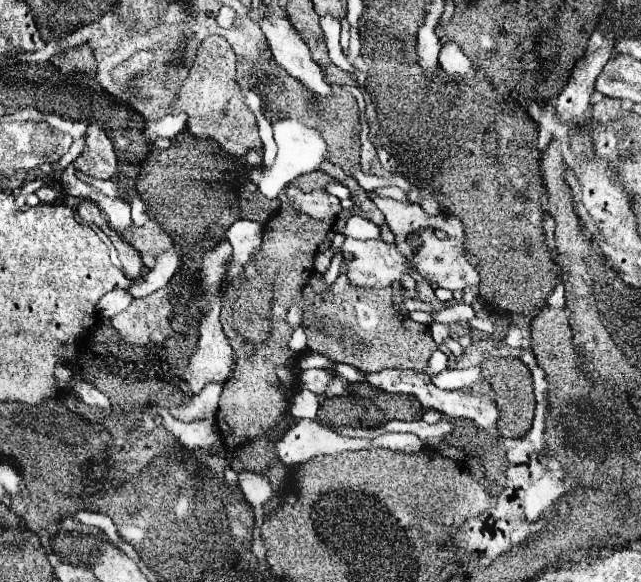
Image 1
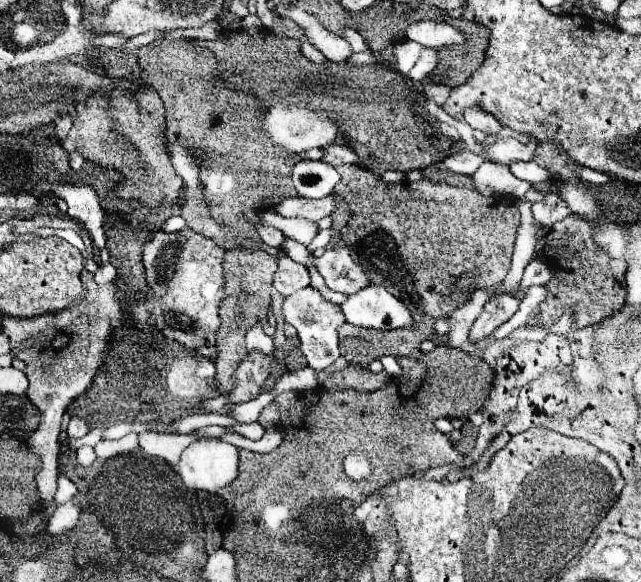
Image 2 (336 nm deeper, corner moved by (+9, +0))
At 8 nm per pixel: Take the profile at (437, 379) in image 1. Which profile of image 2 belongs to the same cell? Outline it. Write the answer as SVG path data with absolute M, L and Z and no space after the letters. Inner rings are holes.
M386 355L386 357L380 357L378 359L380 363L382 363L382 367L384 367L384 371L388 373L388 375L402 375L402 369L398 367L398 363L396 363L396 359L394 357L390 357L390 355Z

